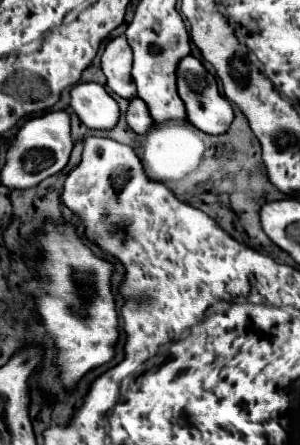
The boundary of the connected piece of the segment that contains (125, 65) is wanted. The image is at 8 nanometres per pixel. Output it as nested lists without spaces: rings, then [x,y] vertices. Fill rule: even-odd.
[[[120,35],[106,45],[102,53],[102,71],[108,79],[108,87],[124,99],[138,97],[134,89],[134,81],[130,77],[130,65],[132,65],[130,45],[126,37]]]

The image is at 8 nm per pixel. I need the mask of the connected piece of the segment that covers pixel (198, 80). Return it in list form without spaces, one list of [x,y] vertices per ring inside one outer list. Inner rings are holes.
[[[188,55],[180,61],[178,65],[178,93],[186,105],[186,113],[188,113],[188,121],[198,127],[200,131],[208,133],[208,135],[224,135],[230,127],[230,123],[234,121],[234,107],[230,101],[226,101],[226,97],[218,91],[218,81],[216,77],[202,65],[202,61],[198,61],[196,57]]]

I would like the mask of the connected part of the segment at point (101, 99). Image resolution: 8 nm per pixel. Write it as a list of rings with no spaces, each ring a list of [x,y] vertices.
[[[78,83],[70,91],[70,107],[90,129],[108,131],[120,121],[120,107],[98,83]]]

